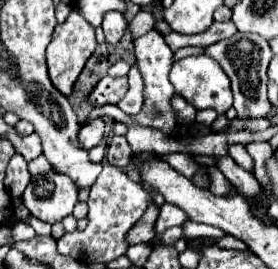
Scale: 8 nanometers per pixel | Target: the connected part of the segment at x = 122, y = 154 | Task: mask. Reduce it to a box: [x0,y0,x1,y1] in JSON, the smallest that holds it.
[107,135,133,169]

